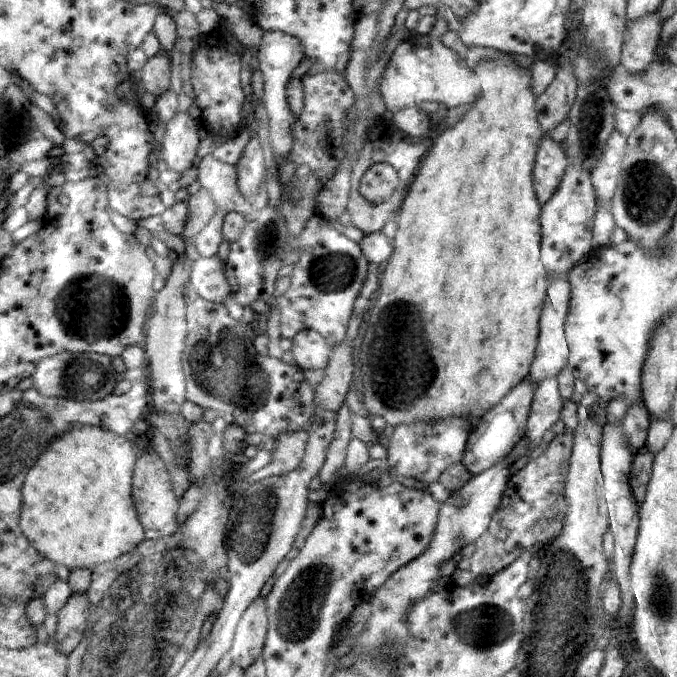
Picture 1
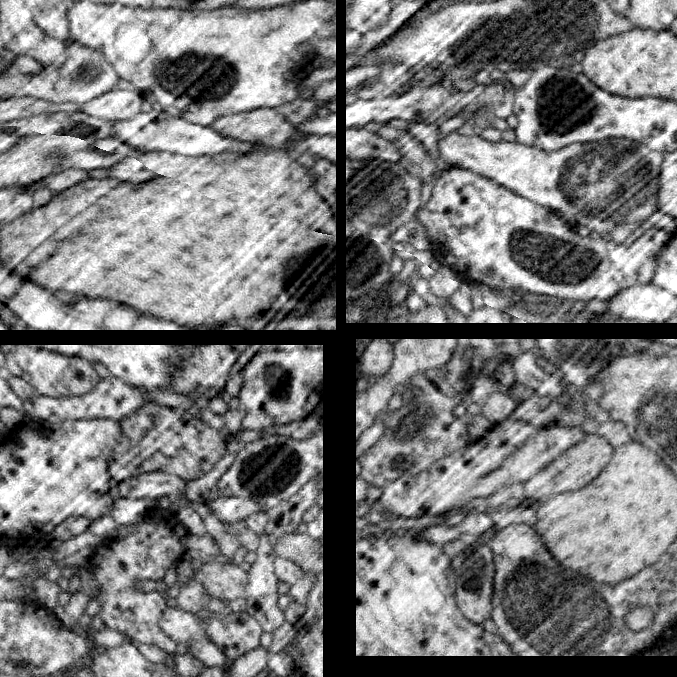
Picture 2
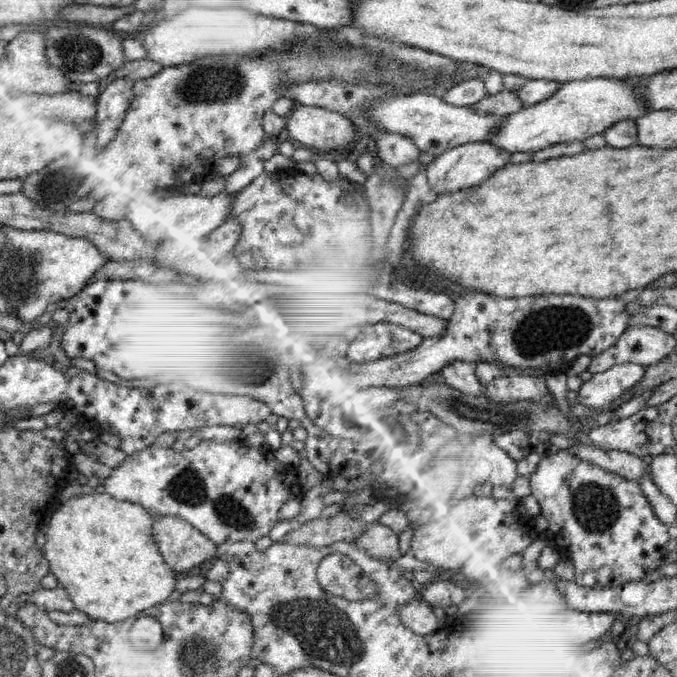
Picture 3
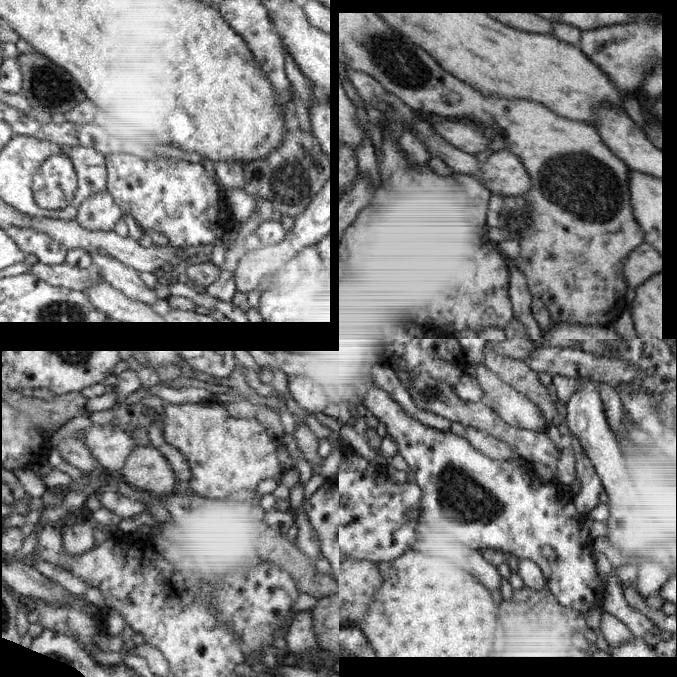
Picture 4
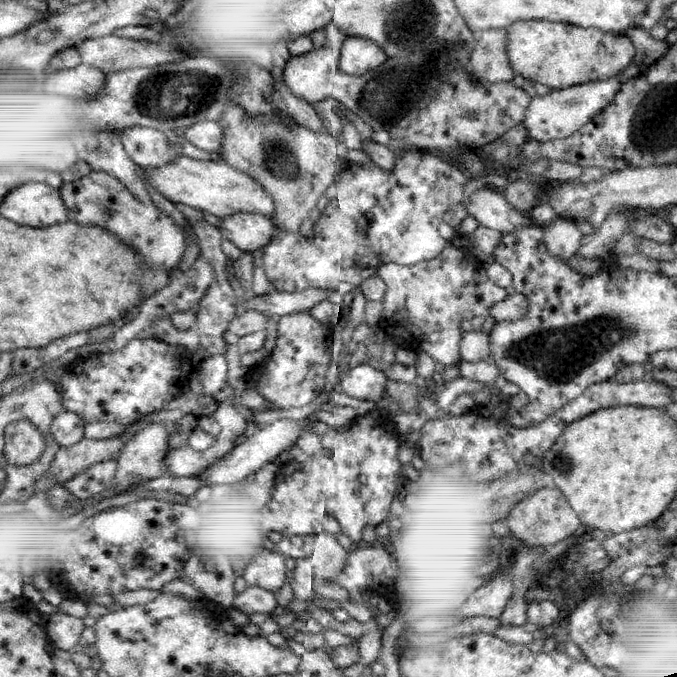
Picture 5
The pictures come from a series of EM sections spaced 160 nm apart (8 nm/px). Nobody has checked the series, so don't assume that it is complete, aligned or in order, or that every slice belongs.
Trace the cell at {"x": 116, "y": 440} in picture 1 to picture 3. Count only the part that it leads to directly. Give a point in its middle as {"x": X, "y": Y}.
{"x": 102, "y": 551}

